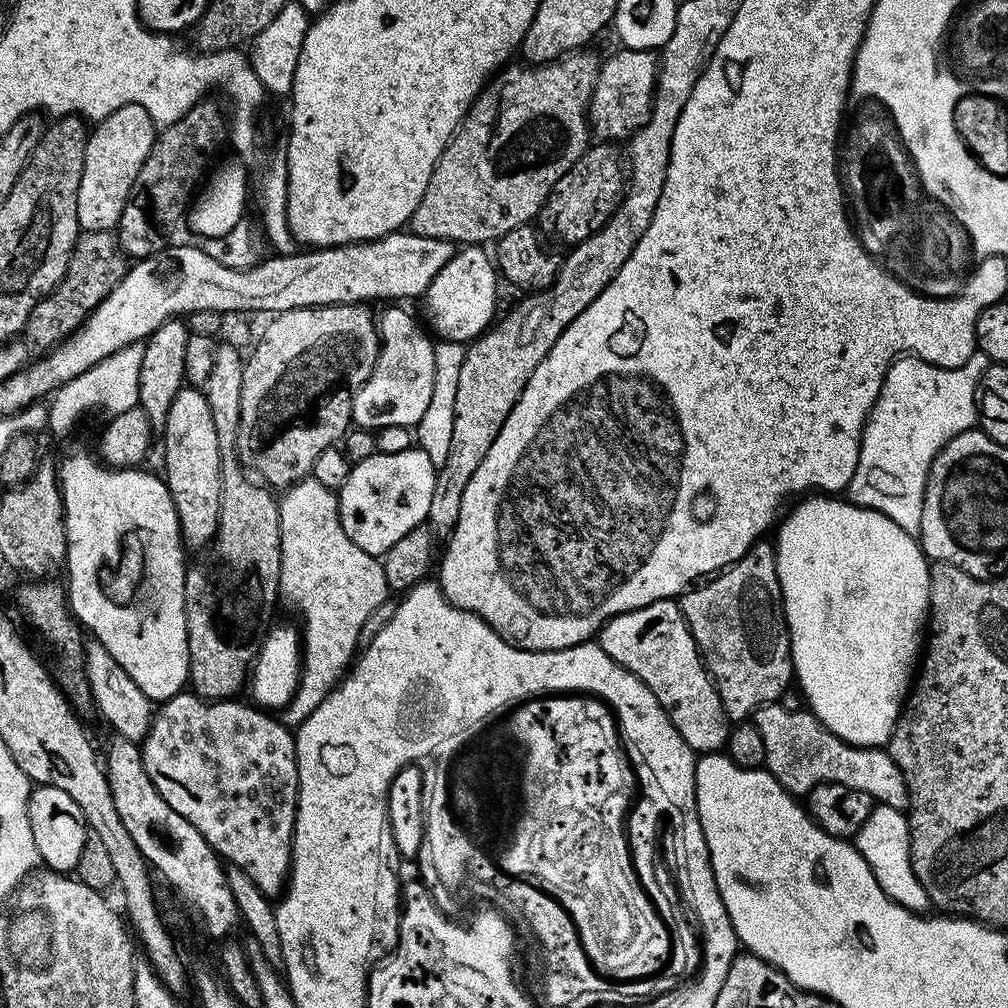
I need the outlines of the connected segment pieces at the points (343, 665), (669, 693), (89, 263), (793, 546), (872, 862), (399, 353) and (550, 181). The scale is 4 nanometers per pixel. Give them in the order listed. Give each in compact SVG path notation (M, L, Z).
M305 477L287 489L280 500L279 529L282 531L282 566L279 568L279 601L304 618L302 627L302 667L299 686L291 702L281 709L280 723L297 728L339 685L351 667L361 643L365 622L378 606L389 601L392 589L386 578L383 561L367 554L341 524L339 497L320 482Z
M675 599L655 600L652 604L642 606L638 610L630 610L607 620L598 633L600 649L610 659L621 664L628 672L633 672L658 698L662 710L670 718L674 730L682 734L686 746L690 746L697 754L716 754L727 745L730 721L726 710L722 706L720 692L708 671L704 667L704 657L696 646L696 639Z
M81 231L68 263L68 273L49 296L34 306L22 333L23 343L36 354L52 351L87 320L89 314L104 301L106 294L114 290L125 271L126 257L120 250L120 241L112 232Z
M808 494L801 504L792 508L792 513L781 519L780 533L774 539L776 550L776 569L780 579L780 593L784 595L784 618L788 622L788 634L792 637L792 667L795 679L800 680L800 688L808 699L807 707L813 716L819 718L825 728L829 728L838 738L858 748L879 748L887 745L892 730L900 718L902 705L914 680L914 669L922 652L922 629L929 615L928 607L928 570L926 559L919 543L903 532L901 525L888 516L875 512L872 508L861 508L860 505L837 498L832 494Z
M877 803L864 825L856 833L854 843L864 861L870 866L878 886L889 898L912 912L924 914L929 911L930 901L926 890L918 882L912 869L910 858L912 836L908 833L908 817L901 809Z
M388 306L384 317L379 317L380 356L376 359L370 378L354 394L352 422L355 427L369 430L380 428L404 428L420 423L422 414L426 414L426 406L430 406L430 396L434 394L434 340L426 331L425 325L415 320L404 306Z
M577 50L561 56L559 60L554 60L550 64L538 64L535 66L523 66L524 68L505 67L496 73L491 80L484 86L483 92L476 97L476 100L464 115L464 120L460 127L456 129L452 139L444 148L444 153L438 158L434 170L430 174L430 182L418 202L410 221L411 231L417 236L426 238L438 238L439 240L450 240L457 245L483 245L486 240L495 242L502 234L514 230L514 226L522 226L535 221L540 215L540 207L548 200L550 190L554 190L554 182L566 174L582 158L582 154L590 146L590 125L588 122L588 103L592 97L592 91L596 85L596 76L600 72L601 61L595 60L588 53L588 50Z

